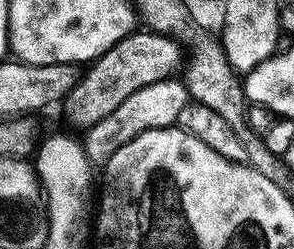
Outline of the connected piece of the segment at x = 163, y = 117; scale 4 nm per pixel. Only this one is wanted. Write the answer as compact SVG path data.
M174 77L162 79L158 83L144 85L144 89L136 89L136 93L132 93L128 101L123 101L119 107L112 109L108 117L104 117L99 123L89 124L90 133L86 139L84 138L84 146L91 164L105 165L112 157L112 153L116 153L116 149L120 149L140 133L175 126L180 117L180 111L188 104L185 82L178 80L177 83L176 80L177 78Z

